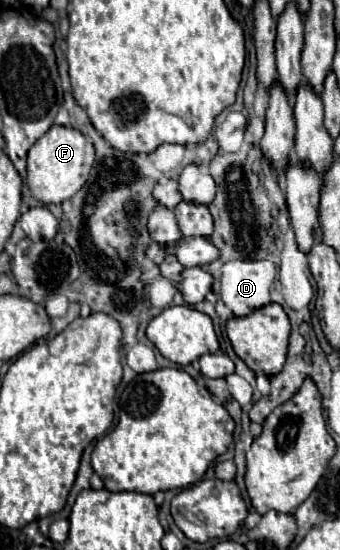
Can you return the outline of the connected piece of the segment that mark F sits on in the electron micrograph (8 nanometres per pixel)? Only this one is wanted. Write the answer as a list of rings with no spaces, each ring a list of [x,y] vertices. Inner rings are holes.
[[[53,124],[45,136],[41,136],[29,150],[25,183],[31,194],[43,204],[61,204],[73,198],[89,178],[89,170],[95,160],[95,148],[77,128]]]

